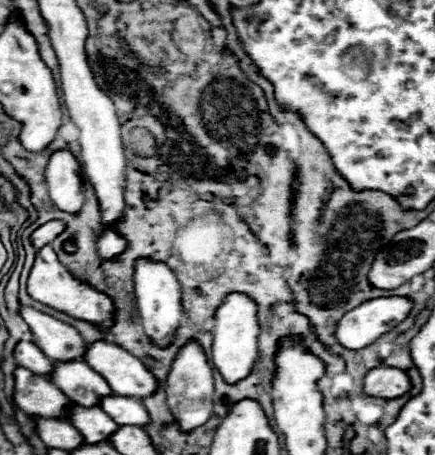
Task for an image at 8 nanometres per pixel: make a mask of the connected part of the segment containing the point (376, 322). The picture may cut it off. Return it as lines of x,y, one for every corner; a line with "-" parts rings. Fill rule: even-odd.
408,297
370,299
338,321
336,339
348,349
362,349
402,323
412,307
414,303

